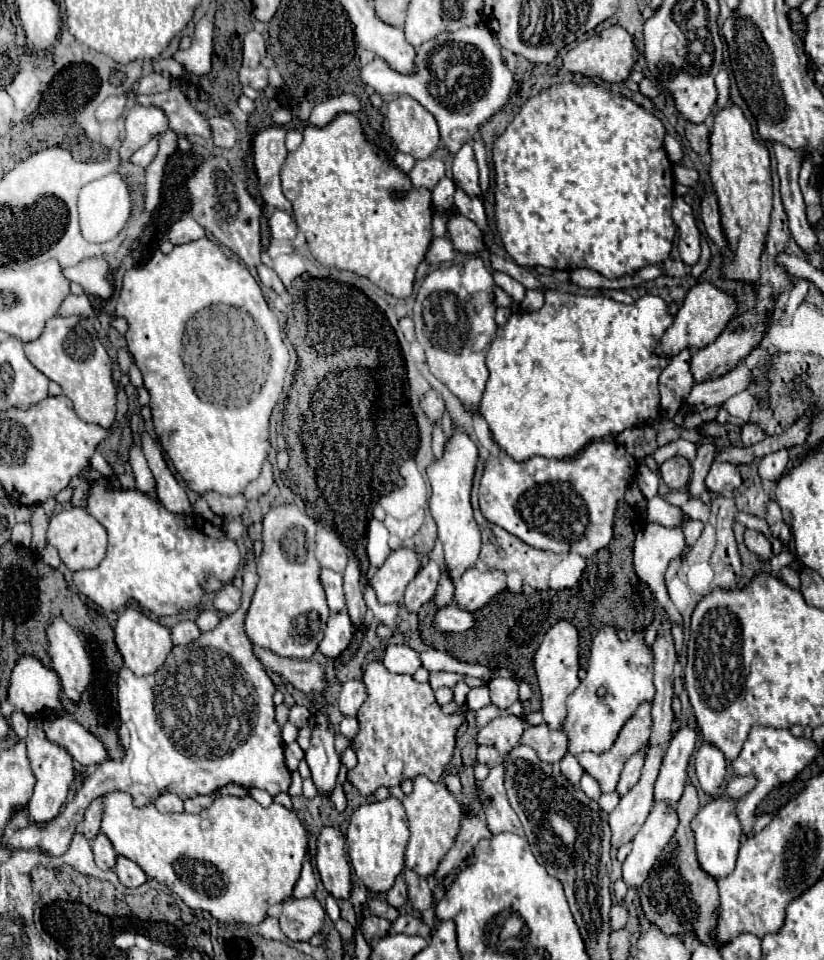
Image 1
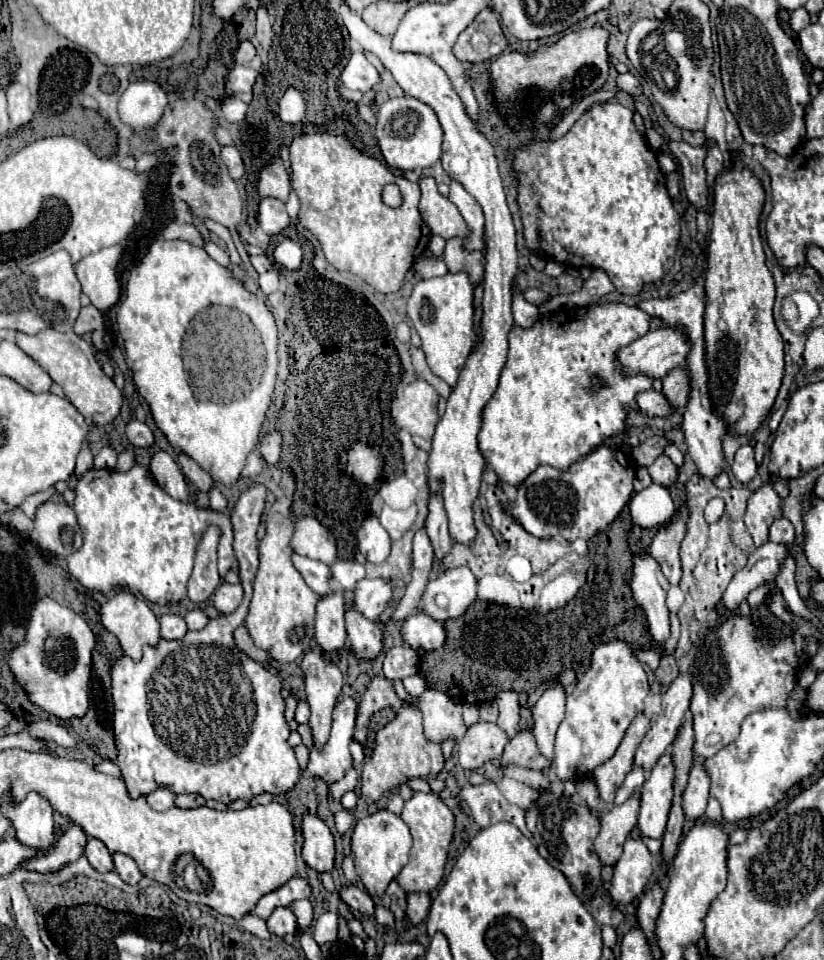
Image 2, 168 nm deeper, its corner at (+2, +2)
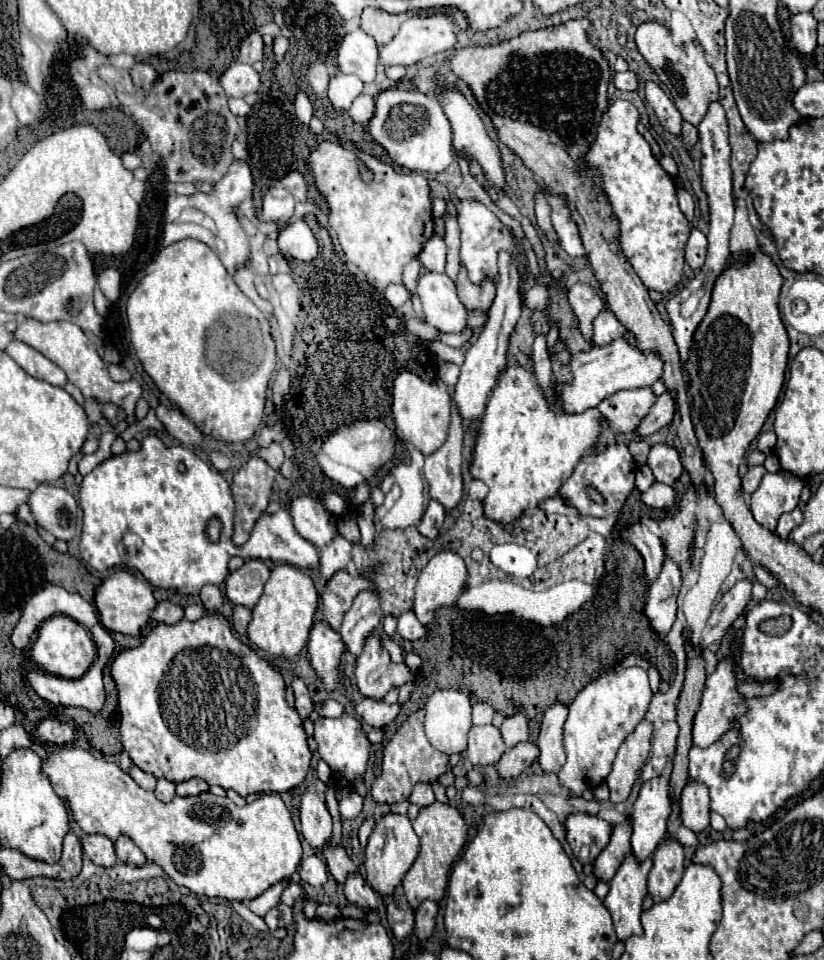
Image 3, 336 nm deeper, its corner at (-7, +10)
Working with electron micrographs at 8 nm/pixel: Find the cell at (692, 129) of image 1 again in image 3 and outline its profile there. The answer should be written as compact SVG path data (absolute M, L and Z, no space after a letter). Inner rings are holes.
M683 121L683 141L685 141L687 145L691 145L691 147L699 141L697 127L695 127L695 125L691 125L691 123L687 123L687 121Z

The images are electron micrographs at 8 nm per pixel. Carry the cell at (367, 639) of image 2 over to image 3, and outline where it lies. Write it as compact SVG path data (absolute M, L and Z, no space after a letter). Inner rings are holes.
M377 633L365 639L363 653L357 657L357 687L365 697L383 699L391 687L401 687L413 679L413 673L403 665L395 665L381 645Z

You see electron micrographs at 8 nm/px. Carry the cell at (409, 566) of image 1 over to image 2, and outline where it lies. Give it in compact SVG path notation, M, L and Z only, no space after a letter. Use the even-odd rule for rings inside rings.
M360 579L354 589L352 607L366 619L376 621L392 599L392 585L386 579Z

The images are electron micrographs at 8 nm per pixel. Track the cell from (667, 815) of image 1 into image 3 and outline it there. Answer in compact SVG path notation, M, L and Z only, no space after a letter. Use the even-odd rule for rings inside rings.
M629 853L609 883L611 889L603 899L603 903L613 917L619 939L641 935L639 915L643 911L641 905L647 895L647 873L651 865L653 857L637 861L637 857Z

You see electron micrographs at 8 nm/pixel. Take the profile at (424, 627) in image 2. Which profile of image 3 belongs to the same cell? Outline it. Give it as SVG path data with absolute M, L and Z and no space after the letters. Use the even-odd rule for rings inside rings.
M413 611L403 613L399 617L399 621L397 621L397 633L407 641L415 641L415 639L421 639L421 637L427 637L431 631L433 631L431 625L417 623L417 615L413 615Z

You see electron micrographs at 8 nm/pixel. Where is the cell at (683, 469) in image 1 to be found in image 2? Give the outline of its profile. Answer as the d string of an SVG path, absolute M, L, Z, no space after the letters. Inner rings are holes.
M660 455L660 457L658 457L652 465L648 465L646 469L648 469L652 481L658 483L658 485L662 485L662 487L670 487L670 485L676 481L676 477L678 477L678 467L676 467L676 465L670 461L670 457L666 457L666 455Z

